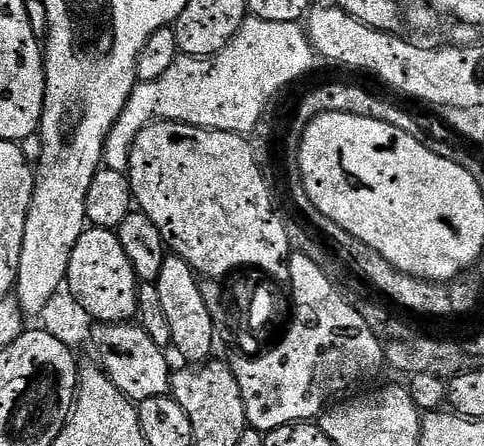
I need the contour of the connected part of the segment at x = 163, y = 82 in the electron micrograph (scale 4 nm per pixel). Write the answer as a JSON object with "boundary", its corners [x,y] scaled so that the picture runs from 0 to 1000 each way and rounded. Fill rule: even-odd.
{"boundary":[[[512,36],[481,81],[481,90],[473,90],[469,105],[457,117],[432,130],[366,128],[357,143],[349,143],[341,170],[279,191],[250,260],[242,260],[242,278],[233,278],[221,307],[221,330],[213,334],[219,379],[262,390],[271,370],[271,334],[283,305],[318,274],[380,274],[384,283],[514,303],[525,280],[539,269],[550,233],[562,222],[574,222],[576,209],[599,184],[630,173],[649,139],[655,139],[651,110],[643,105],[632,65],[618,49],[566,52],[564,45]]]}

